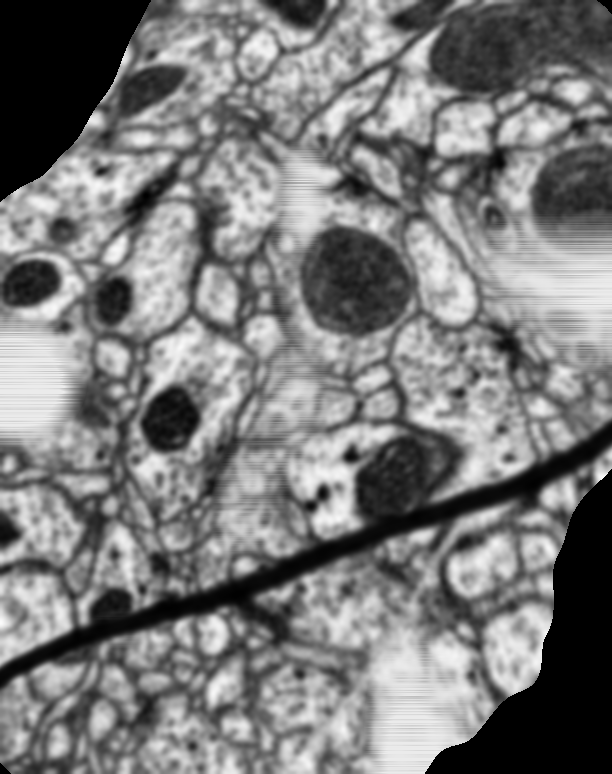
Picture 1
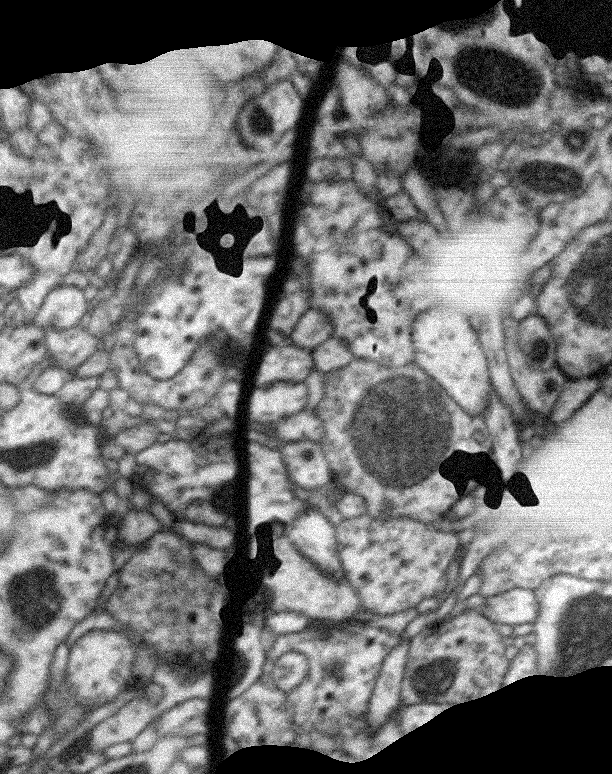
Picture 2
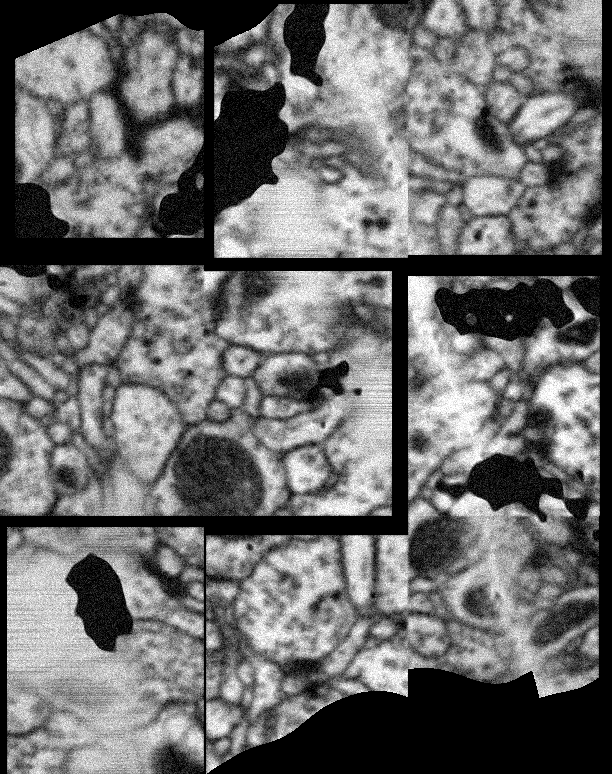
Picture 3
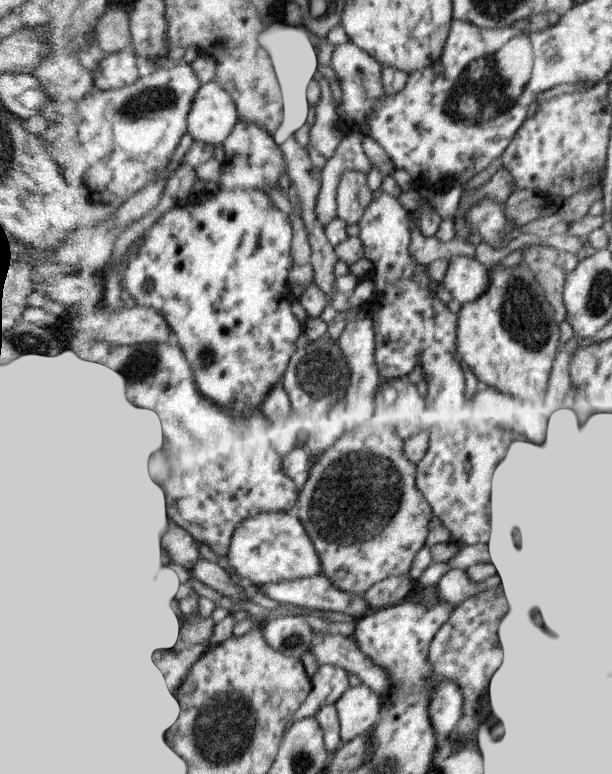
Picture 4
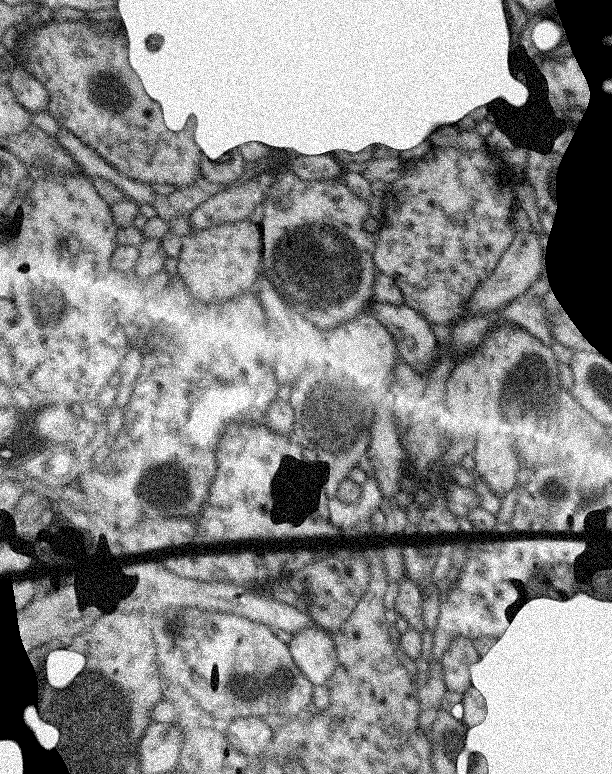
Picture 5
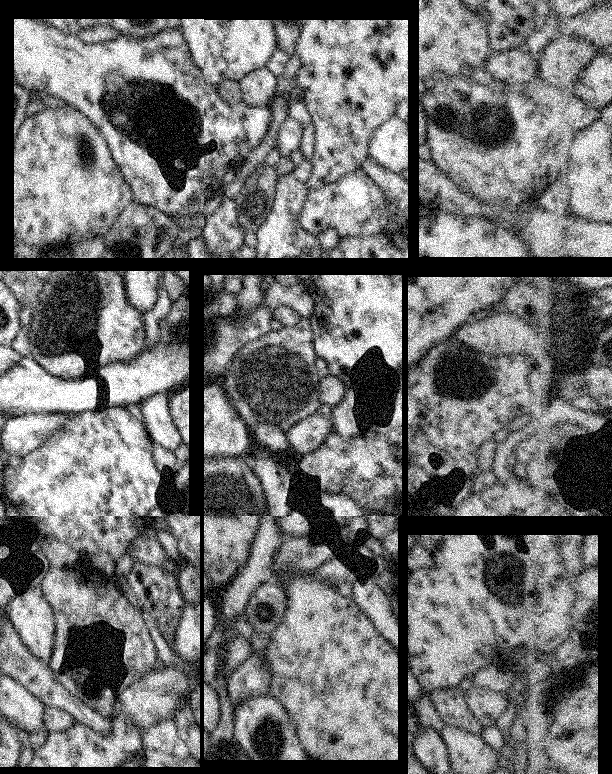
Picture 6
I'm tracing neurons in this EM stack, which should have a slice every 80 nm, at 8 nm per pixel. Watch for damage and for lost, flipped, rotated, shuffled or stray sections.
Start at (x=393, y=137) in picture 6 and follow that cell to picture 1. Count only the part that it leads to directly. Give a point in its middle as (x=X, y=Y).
(x=215, y=634)

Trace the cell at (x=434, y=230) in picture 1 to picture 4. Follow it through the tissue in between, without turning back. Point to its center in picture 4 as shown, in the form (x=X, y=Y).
(x=267, y=549)

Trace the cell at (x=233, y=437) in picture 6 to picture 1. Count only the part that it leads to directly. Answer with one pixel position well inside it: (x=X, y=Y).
(x=263, y=333)

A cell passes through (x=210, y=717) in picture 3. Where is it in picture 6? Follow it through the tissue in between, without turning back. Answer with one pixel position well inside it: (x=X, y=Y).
(x=31, y=614)

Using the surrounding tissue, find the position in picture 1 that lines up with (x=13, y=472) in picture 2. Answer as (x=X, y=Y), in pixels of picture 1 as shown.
(x=84, y=611)

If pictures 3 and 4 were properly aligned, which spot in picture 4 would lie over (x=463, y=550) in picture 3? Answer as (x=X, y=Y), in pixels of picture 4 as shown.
(x=540, y=303)

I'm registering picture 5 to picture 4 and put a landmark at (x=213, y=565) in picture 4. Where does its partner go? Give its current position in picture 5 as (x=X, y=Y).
(x=157, y=259)

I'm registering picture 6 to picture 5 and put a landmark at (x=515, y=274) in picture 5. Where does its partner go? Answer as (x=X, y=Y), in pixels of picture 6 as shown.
(x=43, y=424)

